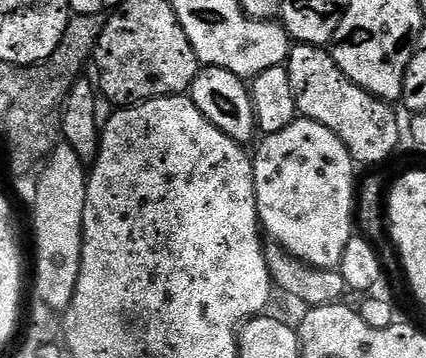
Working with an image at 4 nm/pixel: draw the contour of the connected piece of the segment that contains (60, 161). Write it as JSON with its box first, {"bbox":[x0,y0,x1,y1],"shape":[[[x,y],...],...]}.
{"bbox":[33,148,87,311],"shape":[[[62,148],[49,154],[40,170],[37,194],[33,197],[33,237],[37,240],[37,298],[40,304],[54,311],[64,311],[73,302],[75,283],[81,270],[81,228],[85,206],[85,182],[87,169],[77,154],[70,148]]]}

